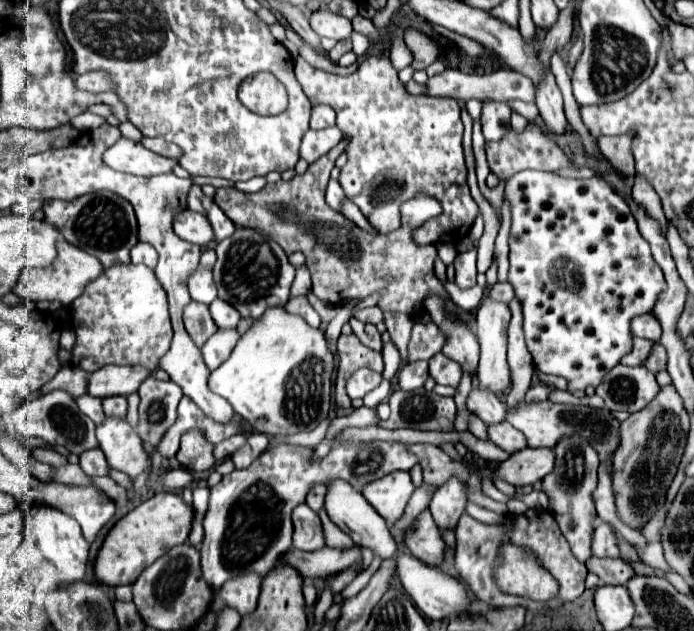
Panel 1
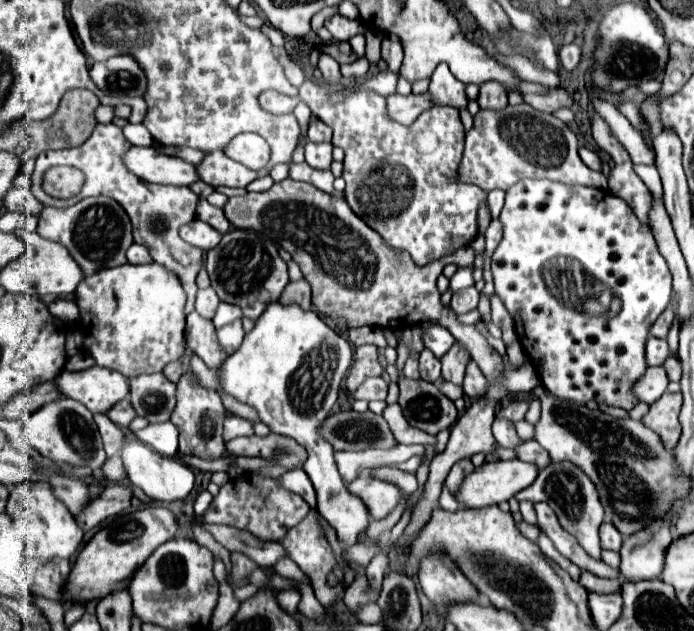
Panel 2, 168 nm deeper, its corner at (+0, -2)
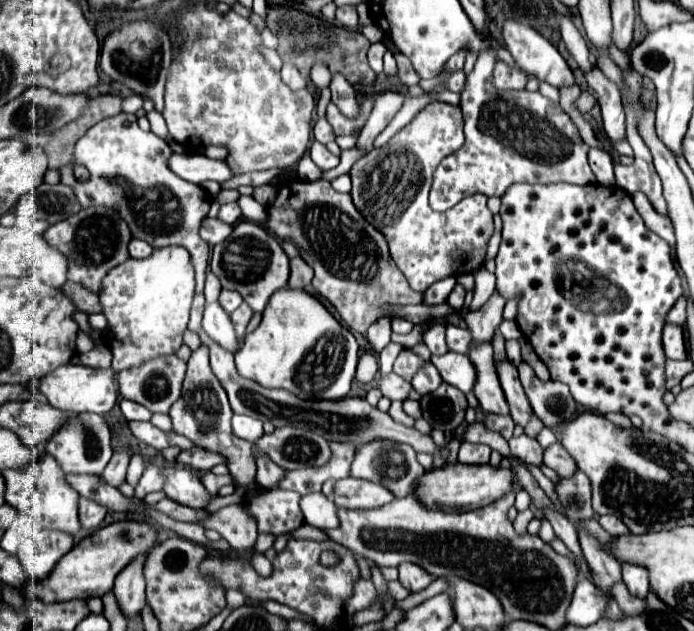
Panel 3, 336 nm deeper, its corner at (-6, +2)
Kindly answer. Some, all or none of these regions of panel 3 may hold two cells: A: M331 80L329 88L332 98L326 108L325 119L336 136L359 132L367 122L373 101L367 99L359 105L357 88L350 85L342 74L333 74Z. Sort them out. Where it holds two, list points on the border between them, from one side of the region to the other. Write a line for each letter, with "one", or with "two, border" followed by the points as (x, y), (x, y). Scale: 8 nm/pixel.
A: two, border (331, 103), (348, 118), (354, 118), (358, 114), (359, 105)

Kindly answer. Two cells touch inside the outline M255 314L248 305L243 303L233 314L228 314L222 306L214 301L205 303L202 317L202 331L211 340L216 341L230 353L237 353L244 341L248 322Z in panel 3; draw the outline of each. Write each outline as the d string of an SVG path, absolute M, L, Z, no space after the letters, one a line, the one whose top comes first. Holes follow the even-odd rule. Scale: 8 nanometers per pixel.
M217 301L205 303L201 327L211 340L222 345L228 352L235 354L240 349L242 342L237 338L230 315Z
M243 303L236 309L236 311L233 314L230 315L230 320L232 324L234 325L235 332L237 335L237 338L239 338L239 341L243 342L245 338L245 332L248 326L248 322L250 322L250 319L255 314L255 312L252 311L252 308L250 308L248 305Z

